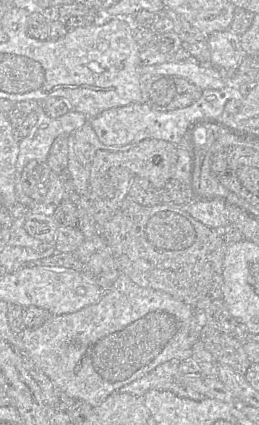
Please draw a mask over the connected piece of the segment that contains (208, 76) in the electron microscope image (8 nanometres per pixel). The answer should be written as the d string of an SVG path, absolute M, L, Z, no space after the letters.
M170 61L162 64L142 66L141 76L178 76L182 77L201 90L221 89L227 85L227 79L221 70L209 64Z

